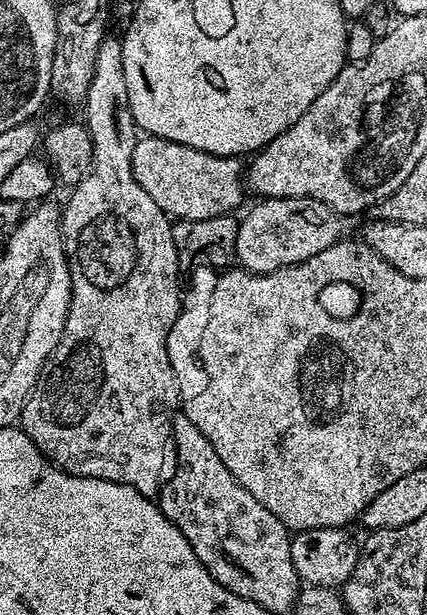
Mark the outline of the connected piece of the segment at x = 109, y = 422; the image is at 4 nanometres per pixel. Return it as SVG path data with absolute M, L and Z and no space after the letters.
M107 37L100 45L100 53L96 56L96 73L92 73L92 85L88 85L88 93L84 104L86 116L84 122L90 131L92 145L94 146L94 163L90 166L90 171L82 180L73 184L70 200L66 207L61 208L60 222L62 225L62 241L66 244L66 258L70 260L70 308L66 318L66 328L56 345L56 349L46 359L42 371L38 374L36 385L32 393L26 398L22 405L22 418L20 426L25 431L42 454L50 460L56 467L62 468L68 475L79 475L89 479L103 479L113 483L123 483L132 489L136 489L141 495L157 496L162 490L162 486L176 473L178 464L178 454L174 448L174 434L172 433L172 421L180 407L178 398L178 382L174 376L172 365L168 361L168 349L166 348L166 338L176 321L178 312L182 309L183 292L178 292L178 254L176 245L172 237L172 219L165 215L140 189L136 177L132 173L132 149L138 143L140 132L134 123L132 109L128 105L128 85L124 85L124 57L122 56L121 38Z

